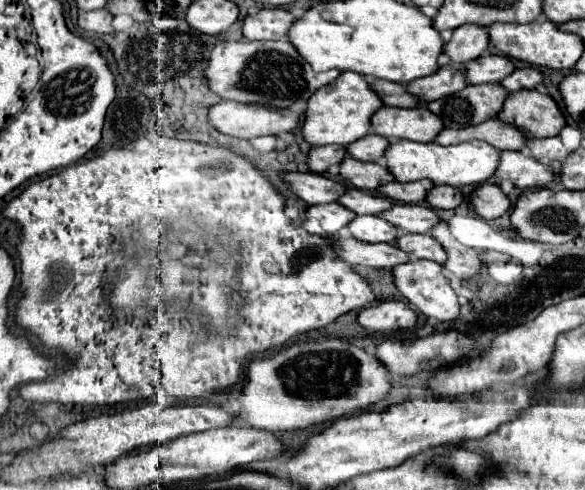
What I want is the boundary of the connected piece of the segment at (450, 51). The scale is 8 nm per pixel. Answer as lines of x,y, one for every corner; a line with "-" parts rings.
465,24
453,30
449,42
445,42
443,54
449,56
453,64
465,64
469,60
479,58
489,48
489,34
485,28
475,24

